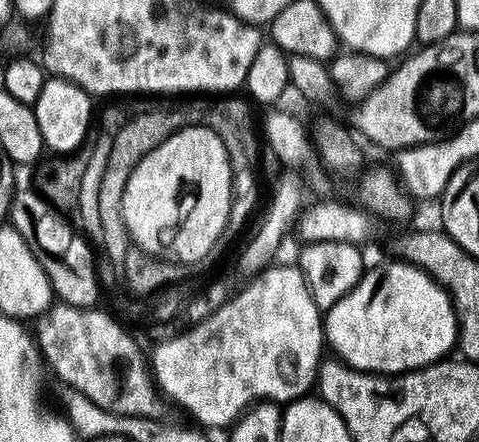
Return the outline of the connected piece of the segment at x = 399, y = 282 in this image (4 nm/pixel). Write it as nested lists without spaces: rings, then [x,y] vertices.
[[[401,259],[389,260],[375,269],[367,268],[356,287],[324,313],[324,341],[329,352],[331,349],[337,360],[362,373],[397,375],[424,369],[427,365],[441,362],[449,354],[446,352],[458,344],[458,320],[446,288],[420,267]]]

